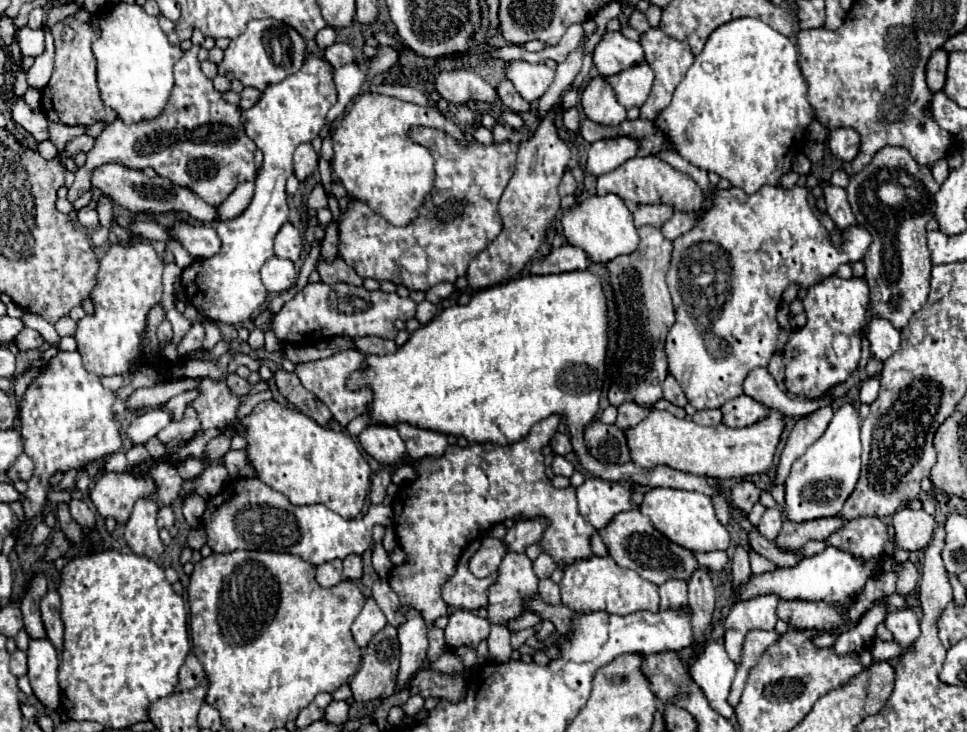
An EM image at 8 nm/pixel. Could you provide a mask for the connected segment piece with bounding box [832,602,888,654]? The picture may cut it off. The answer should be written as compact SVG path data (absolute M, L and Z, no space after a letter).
M876 602L854 628L848 628L840 634L840 638L834 642L834 652L844 654L844 652L856 652L860 654L862 650L868 650L872 646L872 640L876 636L876 626L882 624L888 616L888 608L882 602Z

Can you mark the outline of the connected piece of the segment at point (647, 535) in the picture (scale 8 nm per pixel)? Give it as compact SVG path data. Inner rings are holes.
M638 510L616 514L602 530L598 530L598 534L600 534L602 542L606 544L610 556L616 560L616 564L636 570L642 578L646 578L654 584L664 584L670 578L688 580L690 574L698 568L690 550L670 542L666 536L662 536L658 530L654 530L652 522Z

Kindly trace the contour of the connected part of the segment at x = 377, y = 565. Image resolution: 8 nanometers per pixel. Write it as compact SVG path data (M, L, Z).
M376 543L372 549L372 566L381 579L388 579L393 564L382 543Z

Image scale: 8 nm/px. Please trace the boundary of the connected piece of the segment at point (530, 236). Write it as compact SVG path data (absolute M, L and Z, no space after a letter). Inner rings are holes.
M550 112L534 132L534 138L520 144L516 172L508 182L498 204L504 228L498 234L498 238L492 240L492 244L488 244L488 248L484 248L468 266L466 278L470 288L474 290L496 286L516 278L526 268L528 260L538 252L548 224L560 210L558 184L570 160L570 148L560 140L552 118L554 114Z

